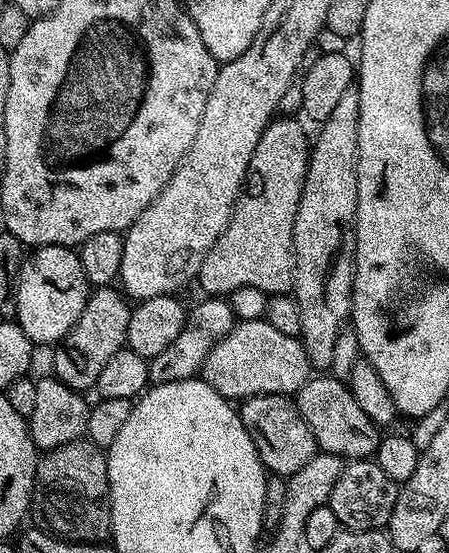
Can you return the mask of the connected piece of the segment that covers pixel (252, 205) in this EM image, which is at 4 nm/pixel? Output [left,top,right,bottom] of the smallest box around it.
[196,115,312,298]

